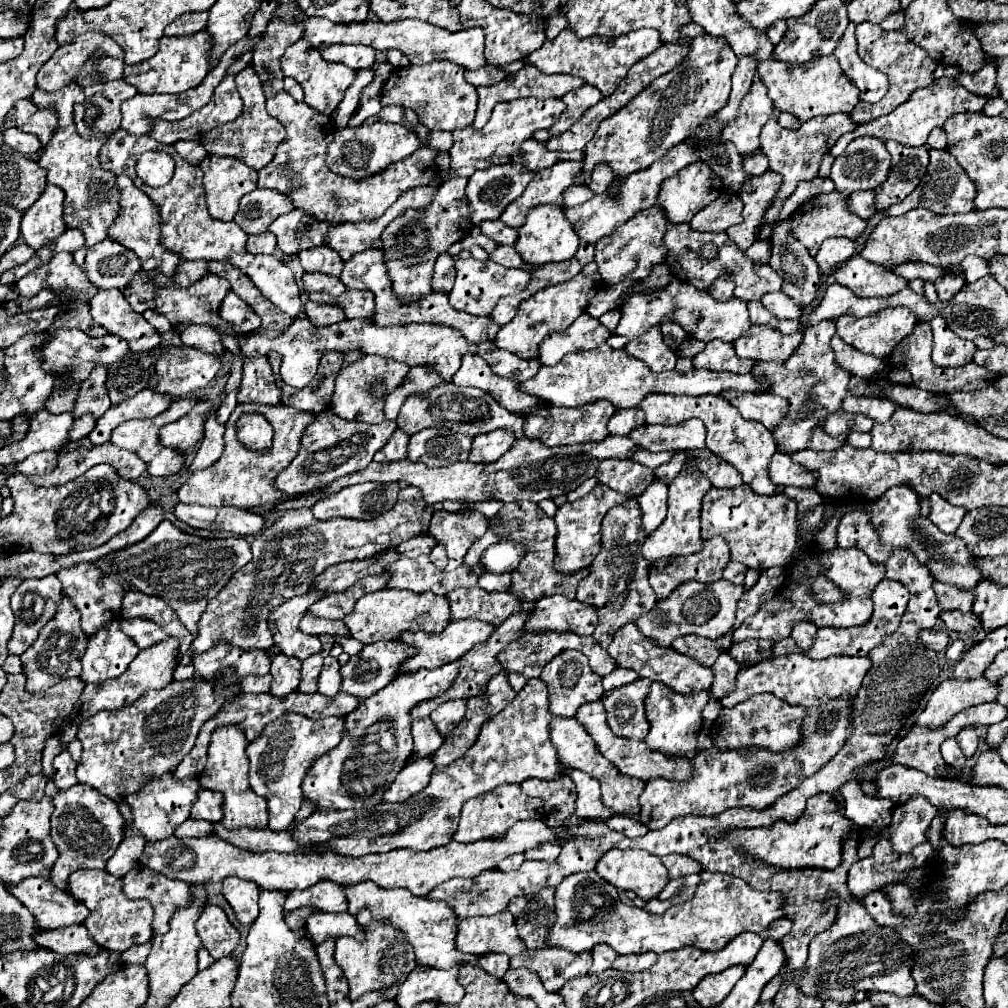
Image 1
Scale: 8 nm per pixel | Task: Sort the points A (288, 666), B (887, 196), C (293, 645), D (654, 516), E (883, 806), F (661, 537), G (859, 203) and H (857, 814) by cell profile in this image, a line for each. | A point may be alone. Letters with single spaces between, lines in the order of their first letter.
A
B
C
D
E H
F
G

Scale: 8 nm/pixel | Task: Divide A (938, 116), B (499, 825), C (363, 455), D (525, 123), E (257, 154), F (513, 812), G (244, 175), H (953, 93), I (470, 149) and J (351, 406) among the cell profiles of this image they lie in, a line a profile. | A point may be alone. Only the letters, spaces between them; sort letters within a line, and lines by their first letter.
A H
B F
C
D I
E
G
J

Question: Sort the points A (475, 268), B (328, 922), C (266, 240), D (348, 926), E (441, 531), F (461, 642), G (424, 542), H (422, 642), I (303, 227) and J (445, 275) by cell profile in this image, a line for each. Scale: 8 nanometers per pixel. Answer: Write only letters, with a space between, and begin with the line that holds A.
A
B D
C
E
F H
G
I
J

